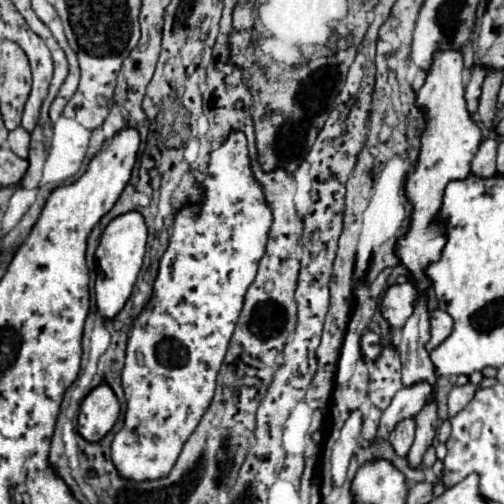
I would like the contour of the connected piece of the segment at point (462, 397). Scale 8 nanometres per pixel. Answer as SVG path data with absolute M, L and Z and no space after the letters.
M466 383L464 387L454 387L448 395L448 409L450 409L450 417L454 417L458 411L462 411L474 397L476 387L472 383Z

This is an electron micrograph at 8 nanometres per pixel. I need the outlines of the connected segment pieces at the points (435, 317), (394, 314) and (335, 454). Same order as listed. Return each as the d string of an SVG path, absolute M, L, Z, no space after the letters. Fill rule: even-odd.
M442 309L432 311L432 339L428 341L426 349L428 351L436 349L450 333L452 333L452 317Z
M412 281L404 285L392 285L386 289L382 299L382 317L390 323L392 329L402 329L402 325L414 311L416 297L418 291Z
M360 411L350 413L348 421L342 427L340 439L334 443L332 447L332 455L330 455L330 465L332 465L332 483L334 485L342 485L346 481L346 471L348 471L348 463L358 447L358 439L360 439L360 427L362 427L362 415Z

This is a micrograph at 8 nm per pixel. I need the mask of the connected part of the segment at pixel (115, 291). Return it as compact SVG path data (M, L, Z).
M130 211L114 217L102 233L102 243L96 249L96 259L102 275L96 279L96 305L98 313L104 319L112 319L128 301L138 271L142 267L142 259L146 253L146 223L142 213Z

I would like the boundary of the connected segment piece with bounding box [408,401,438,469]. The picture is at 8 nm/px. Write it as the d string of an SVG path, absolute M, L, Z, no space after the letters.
M430 401L424 405L424 409L416 415L416 439L408 451L408 463L410 467L418 469L422 467L422 457L426 449L432 445L432 439L438 429L438 417L436 417L436 403Z

